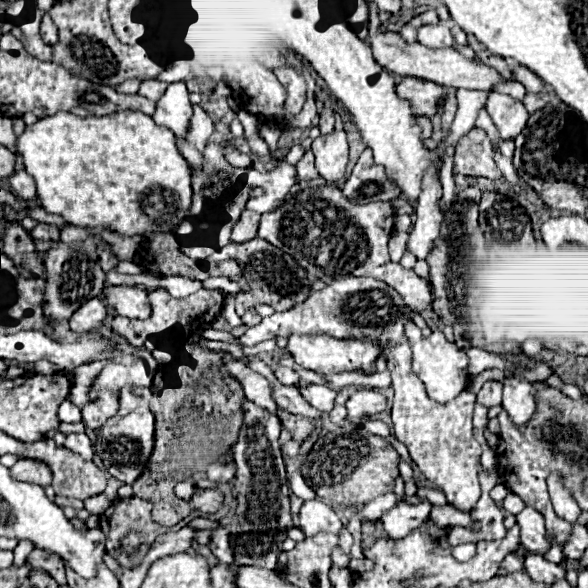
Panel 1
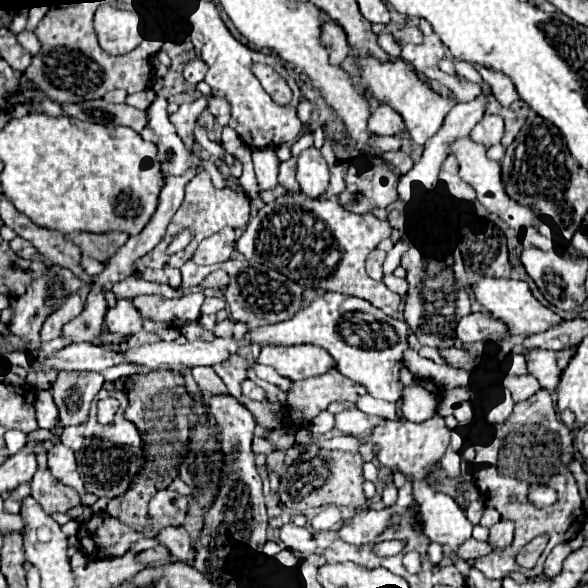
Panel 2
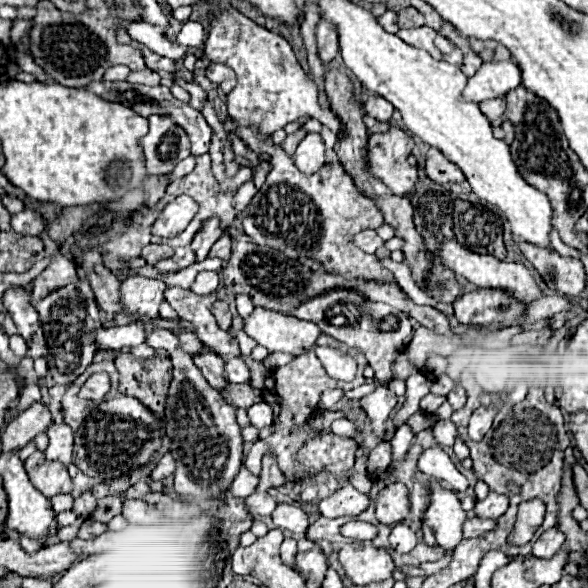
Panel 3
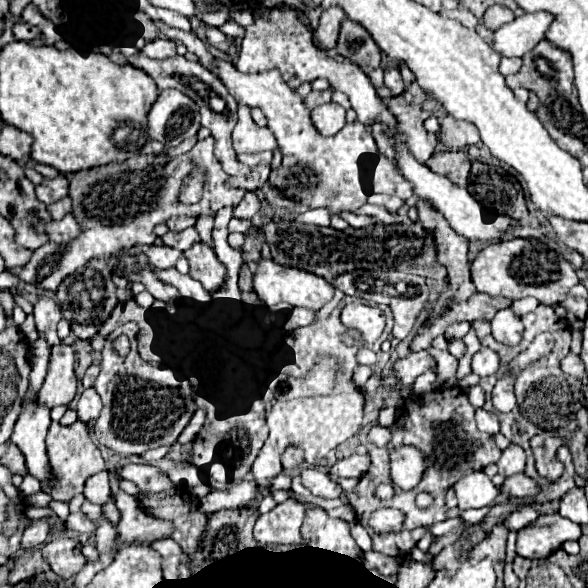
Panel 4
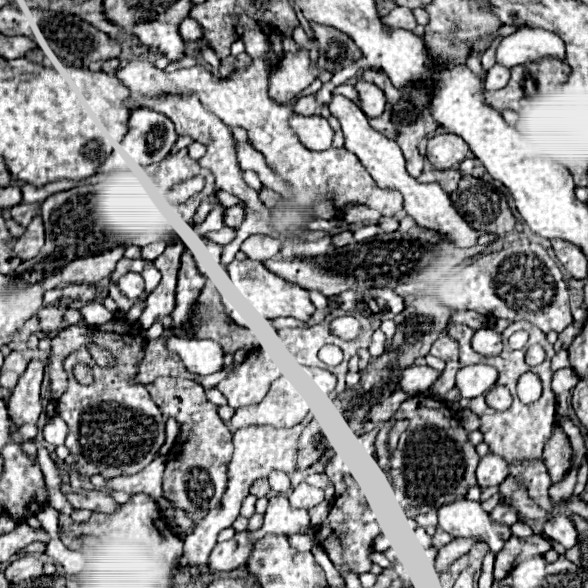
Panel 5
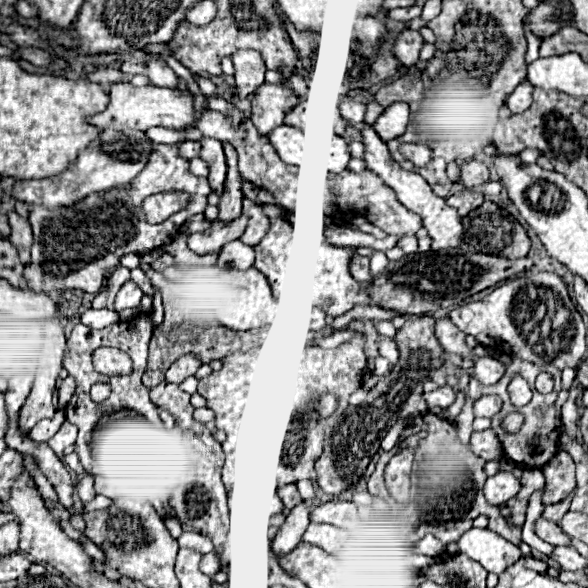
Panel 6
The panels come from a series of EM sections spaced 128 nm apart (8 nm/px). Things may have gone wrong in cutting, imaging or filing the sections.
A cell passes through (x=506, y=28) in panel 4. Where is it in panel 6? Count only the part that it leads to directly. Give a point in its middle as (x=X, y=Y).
(x=570, y=72)

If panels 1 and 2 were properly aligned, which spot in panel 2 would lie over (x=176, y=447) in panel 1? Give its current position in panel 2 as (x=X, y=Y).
(x=151, y=459)

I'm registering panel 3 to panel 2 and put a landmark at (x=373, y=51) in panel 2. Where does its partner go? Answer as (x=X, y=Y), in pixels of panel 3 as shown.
(x=374, y=32)

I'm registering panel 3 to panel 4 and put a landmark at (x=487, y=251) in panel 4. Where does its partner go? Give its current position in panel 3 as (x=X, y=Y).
(x=467, y=290)

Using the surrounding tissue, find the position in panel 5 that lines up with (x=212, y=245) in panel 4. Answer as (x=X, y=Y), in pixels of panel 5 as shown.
(x=183, y=268)

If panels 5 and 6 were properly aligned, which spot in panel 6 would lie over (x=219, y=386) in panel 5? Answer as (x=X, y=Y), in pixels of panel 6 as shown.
(x=207, y=392)

